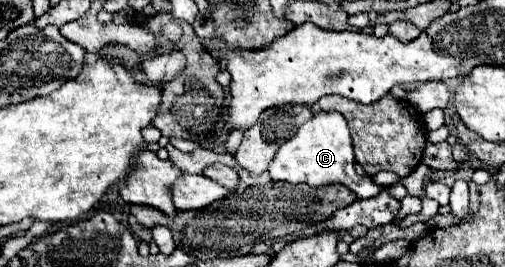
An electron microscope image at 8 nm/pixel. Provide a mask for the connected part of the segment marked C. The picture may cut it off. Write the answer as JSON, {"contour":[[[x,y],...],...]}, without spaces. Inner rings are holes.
{"contour":[[[314,113],[310,121],[300,125],[294,137],[290,137],[274,155],[274,159],[268,165],[268,173],[272,181],[286,181],[286,183],[308,183],[312,187],[342,183],[348,189],[352,189],[358,199],[370,199],[378,195],[382,189],[388,189],[388,193],[402,201],[406,197],[406,189],[402,183],[392,183],[388,187],[374,183],[372,179],[358,175],[354,171],[354,151],[352,151],[352,139],[348,131],[348,123],[340,113]]]}

